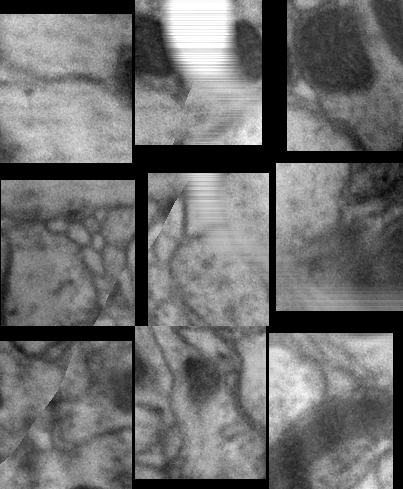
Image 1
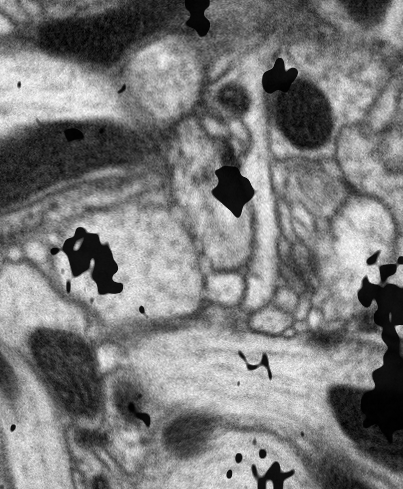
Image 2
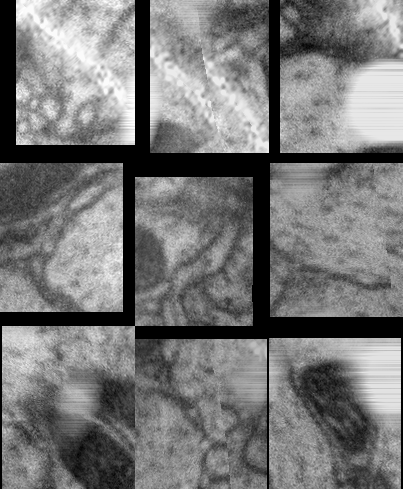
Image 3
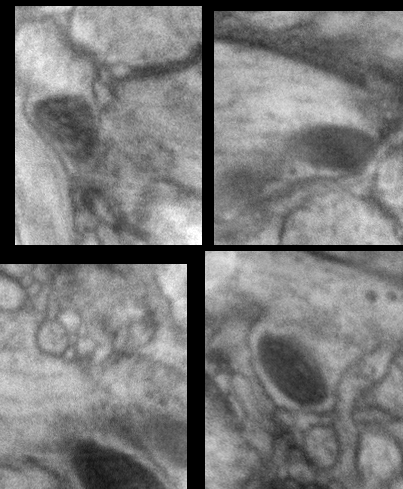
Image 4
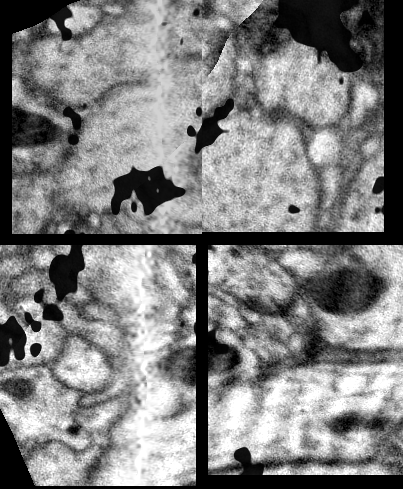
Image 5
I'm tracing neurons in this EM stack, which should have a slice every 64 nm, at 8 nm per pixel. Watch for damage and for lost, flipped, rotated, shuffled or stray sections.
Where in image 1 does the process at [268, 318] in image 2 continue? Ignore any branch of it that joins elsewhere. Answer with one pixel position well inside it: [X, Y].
[120, 226]

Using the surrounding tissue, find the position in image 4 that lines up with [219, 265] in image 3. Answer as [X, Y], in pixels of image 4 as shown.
[386, 370]

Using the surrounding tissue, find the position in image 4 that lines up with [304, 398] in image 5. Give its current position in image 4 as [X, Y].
[230, 283]

